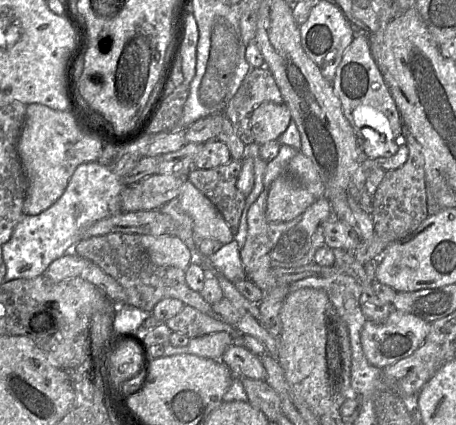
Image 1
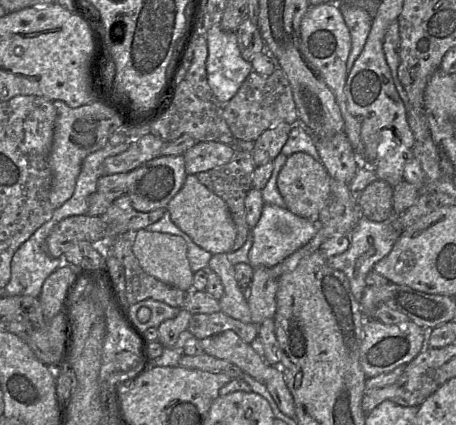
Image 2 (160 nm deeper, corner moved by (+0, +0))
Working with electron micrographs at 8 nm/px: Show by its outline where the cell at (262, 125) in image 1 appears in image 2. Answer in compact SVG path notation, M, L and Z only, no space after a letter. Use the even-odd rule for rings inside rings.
M281 123L274 128L265 130L259 136L254 142L254 149L251 152L256 167L273 161L281 153L291 130L292 125Z

